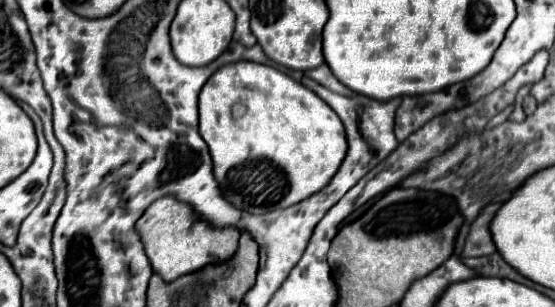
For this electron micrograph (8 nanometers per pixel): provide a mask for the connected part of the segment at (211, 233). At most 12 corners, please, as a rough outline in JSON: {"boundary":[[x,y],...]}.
{"boundary":[[175,196],[137,220],[167,282],[231,258],[235,226],[215,228]]}

